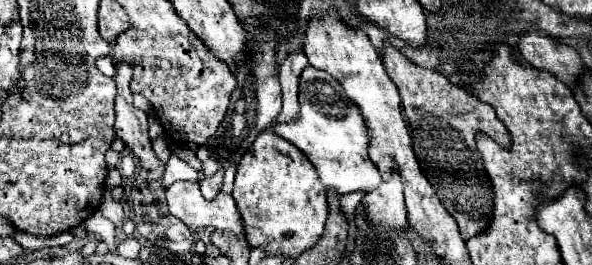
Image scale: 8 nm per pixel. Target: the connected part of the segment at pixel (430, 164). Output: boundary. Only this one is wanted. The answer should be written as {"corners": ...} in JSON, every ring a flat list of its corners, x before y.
{"corners":[[387,42,383,44,381,60,389,78,399,88,401,104,411,124,413,150,417,154,419,166,427,176,427,180,431,182,431,186,435,188,443,206,457,220,461,236,469,240,471,236,487,228,493,202,491,184,483,170,481,156,475,148,475,134,485,132,501,146,509,146,511,140,507,128,497,118,493,106,473,100,473,96,467,90,451,84,447,76,443,76,437,70,417,66]]}

